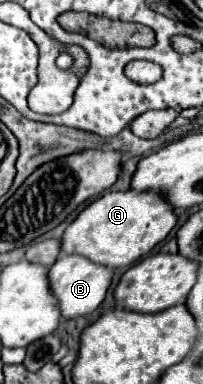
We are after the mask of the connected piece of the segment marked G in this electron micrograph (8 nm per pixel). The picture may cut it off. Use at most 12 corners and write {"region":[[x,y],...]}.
{"region":[[106,192],[62,234],[62,254],[132,266],[176,226],[152,192]]}

